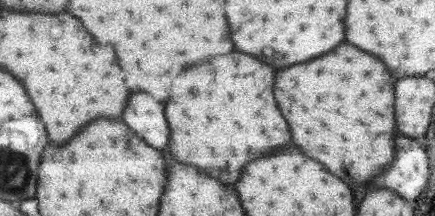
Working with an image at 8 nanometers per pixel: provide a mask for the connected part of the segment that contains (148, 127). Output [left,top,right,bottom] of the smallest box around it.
[121,93,169,149]

